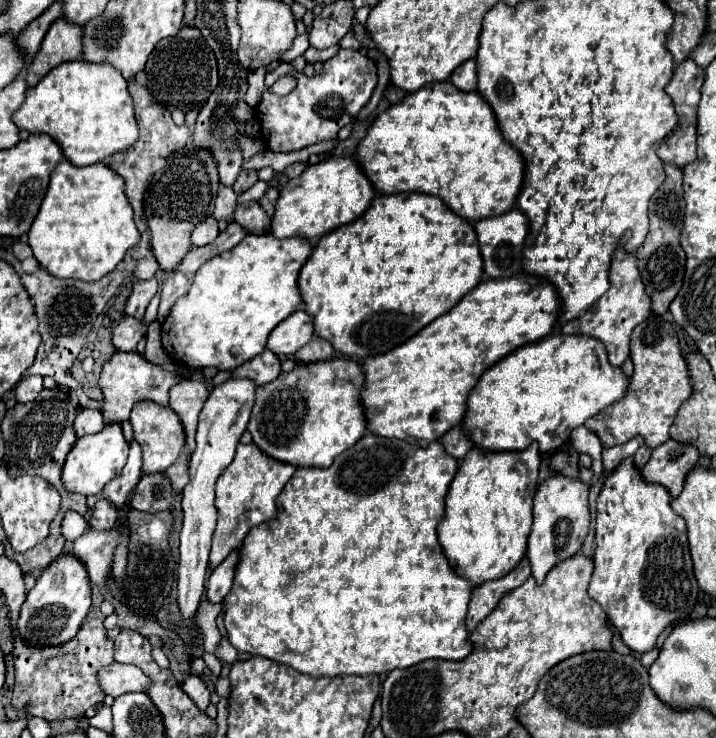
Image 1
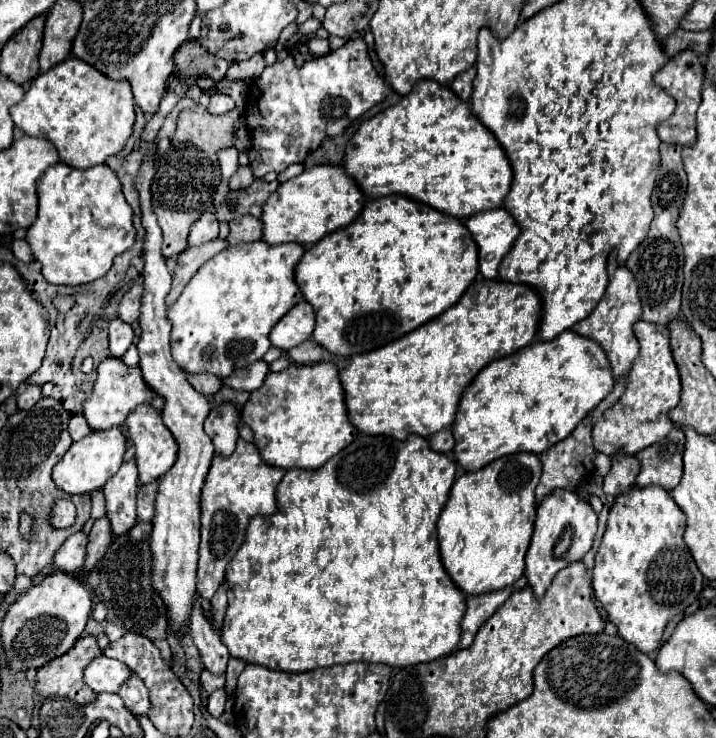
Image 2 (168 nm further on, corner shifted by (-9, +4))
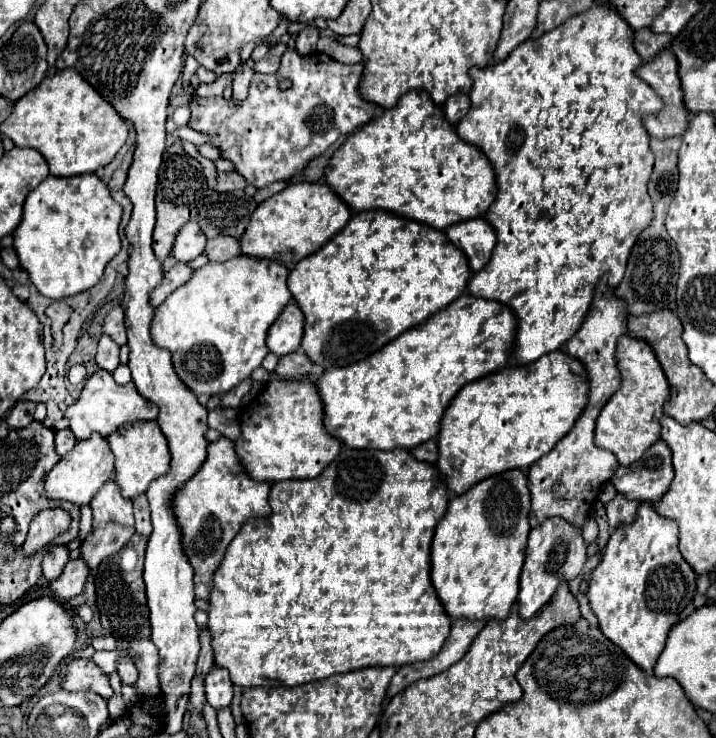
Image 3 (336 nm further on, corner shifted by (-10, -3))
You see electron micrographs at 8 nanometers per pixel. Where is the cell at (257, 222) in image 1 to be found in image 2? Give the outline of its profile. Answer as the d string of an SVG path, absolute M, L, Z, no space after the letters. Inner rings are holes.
M243 216L241 220L235 220L229 224L229 236L227 242L231 246L241 242L255 242L261 238L261 220L253 216Z

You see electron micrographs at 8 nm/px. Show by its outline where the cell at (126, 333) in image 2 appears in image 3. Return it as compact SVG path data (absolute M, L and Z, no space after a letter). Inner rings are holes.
M108 335L100 337L96 363L98 363L98 367L102 367L102 369L106 369L110 373L120 365L120 347L118 347L118 343L110 341Z

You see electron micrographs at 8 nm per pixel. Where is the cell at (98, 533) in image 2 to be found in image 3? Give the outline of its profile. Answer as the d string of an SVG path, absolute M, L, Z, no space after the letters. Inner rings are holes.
M78 557L76 561L70 561L64 567L64 573L56 581L52 581L50 589L56 597L68 601L68 599L72 599L84 591L88 575L90 575L90 569L88 569L86 561L82 557Z

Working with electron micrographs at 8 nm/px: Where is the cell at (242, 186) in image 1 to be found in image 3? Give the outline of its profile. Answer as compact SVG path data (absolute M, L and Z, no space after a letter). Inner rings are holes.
M236 171L218 173L218 185L216 185L216 189L222 191L222 193L230 193L230 191L236 191L236 189L244 189L246 185L248 185L246 179L242 179L242 175L238 175Z

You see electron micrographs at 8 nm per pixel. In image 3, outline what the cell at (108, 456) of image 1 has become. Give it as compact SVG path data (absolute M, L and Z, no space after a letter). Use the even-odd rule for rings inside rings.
M92 435L86 441L78 441L76 447L66 453L60 463L48 473L44 489L50 499L64 499L76 505L86 505L98 493L98 489L112 477L114 473L114 455L104 435Z

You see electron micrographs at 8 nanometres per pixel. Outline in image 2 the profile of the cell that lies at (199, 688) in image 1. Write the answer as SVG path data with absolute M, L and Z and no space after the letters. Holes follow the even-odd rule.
M223 688L217 690L217 692L213 692L213 696L209 696L209 704L207 704L209 714L213 718L219 718L223 714L223 710L225 710L225 702L227 702L227 694L225 694Z

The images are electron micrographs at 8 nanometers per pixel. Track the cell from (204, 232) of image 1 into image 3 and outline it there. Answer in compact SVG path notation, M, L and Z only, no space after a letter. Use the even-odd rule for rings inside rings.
M190 221L182 227L182 231L176 237L172 255L178 261L192 261L206 249L206 235L202 235L202 229L198 227L198 221Z

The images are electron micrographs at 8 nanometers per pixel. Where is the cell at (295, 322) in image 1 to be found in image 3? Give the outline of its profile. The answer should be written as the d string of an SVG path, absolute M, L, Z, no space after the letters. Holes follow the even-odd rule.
M290 301L286 309L280 313L280 317L274 321L274 325L270 327L266 345L274 355L282 357L294 353L300 347L302 335L304 335L302 311L294 301Z

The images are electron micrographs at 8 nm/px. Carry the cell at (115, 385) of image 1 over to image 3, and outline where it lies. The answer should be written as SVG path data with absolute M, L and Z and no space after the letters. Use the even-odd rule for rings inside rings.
M98 369L94 375L88 377L80 397L76 403L72 403L64 417L70 421L70 429L76 435L78 441L88 439L92 433L100 433L100 435L110 435L114 433L120 425L124 423L132 423L132 421L152 421L158 417L158 409L152 407L134 387L134 383L128 385L118 385L112 377L112 373L106 373L102 369Z

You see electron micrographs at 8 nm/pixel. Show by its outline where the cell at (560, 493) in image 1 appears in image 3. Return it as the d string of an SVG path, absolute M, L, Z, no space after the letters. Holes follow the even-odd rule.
M546 519L544 523L536 525L530 531L528 547L526 547L526 561L520 573L520 617L530 619L534 617L554 595L556 587L562 581L572 581L584 567L588 559L588 547L584 543L582 531L578 527L570 527L564 519Z

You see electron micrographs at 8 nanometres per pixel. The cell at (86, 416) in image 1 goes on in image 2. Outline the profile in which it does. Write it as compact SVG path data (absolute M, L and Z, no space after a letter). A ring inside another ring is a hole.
M81 414L71 416L71 420L69 420L69 434L71 434L73 442L85 438L89 432L91 432L91 428L89 428L89 424L85 422L85 418Z

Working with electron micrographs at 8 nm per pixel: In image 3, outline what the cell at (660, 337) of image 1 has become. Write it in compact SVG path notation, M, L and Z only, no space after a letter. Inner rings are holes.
M622 335L618 339L618 369L622 373L622 385L612 395L610 403L600 413L600 419L596 421L596 435L594 443L600 449L612 451L620 465L630 465L638 461L654 441L660 441L660 421L664 417L664 403L670 399L670 383L652 353L652 347L644 339L636 339L632 335Z

